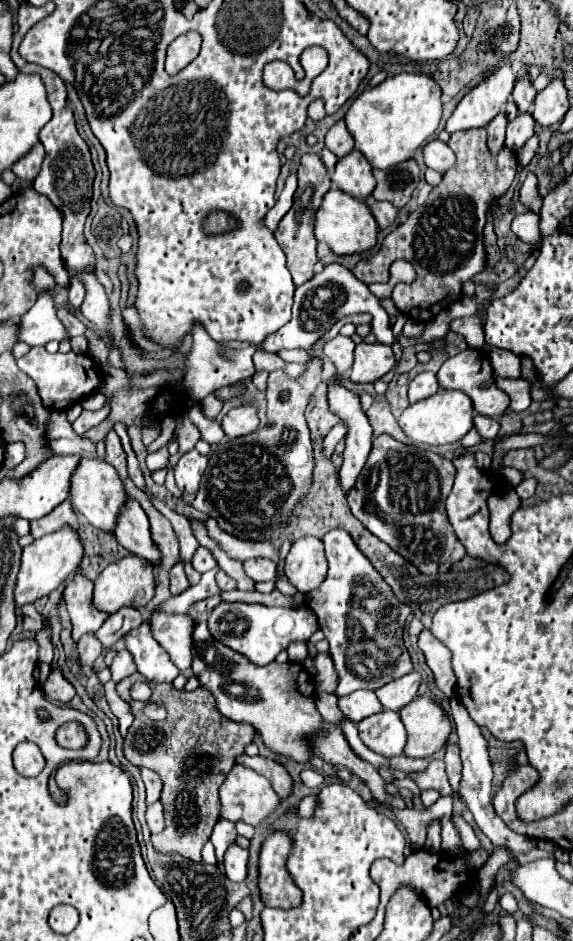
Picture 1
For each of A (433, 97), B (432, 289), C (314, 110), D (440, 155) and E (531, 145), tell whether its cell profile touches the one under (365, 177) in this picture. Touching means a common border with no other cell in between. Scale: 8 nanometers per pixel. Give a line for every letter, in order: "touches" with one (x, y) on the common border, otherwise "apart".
A: touches (364, 156)
B: apart
C: apart
D: apart
E: apart

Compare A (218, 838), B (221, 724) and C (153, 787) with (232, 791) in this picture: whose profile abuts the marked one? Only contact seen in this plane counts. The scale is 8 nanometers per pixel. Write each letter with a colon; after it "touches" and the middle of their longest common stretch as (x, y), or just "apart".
A: touches (227, 820)
B: touches (218, 790)
C: apart

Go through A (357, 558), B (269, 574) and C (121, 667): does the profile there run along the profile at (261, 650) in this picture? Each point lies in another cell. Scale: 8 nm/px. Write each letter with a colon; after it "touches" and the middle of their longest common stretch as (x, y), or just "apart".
A: touches (314, 613)
B: apart
C: apart

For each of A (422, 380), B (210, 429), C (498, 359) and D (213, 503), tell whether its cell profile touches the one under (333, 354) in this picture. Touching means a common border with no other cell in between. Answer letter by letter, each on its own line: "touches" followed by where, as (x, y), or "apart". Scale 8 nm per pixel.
A: apart
B: apart
C: apart
D: touches (325, 343)

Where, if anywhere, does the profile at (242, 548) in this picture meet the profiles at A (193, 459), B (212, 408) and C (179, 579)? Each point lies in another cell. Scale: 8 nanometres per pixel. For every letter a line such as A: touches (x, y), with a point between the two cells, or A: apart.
A: apart
B: apart
C: apart

